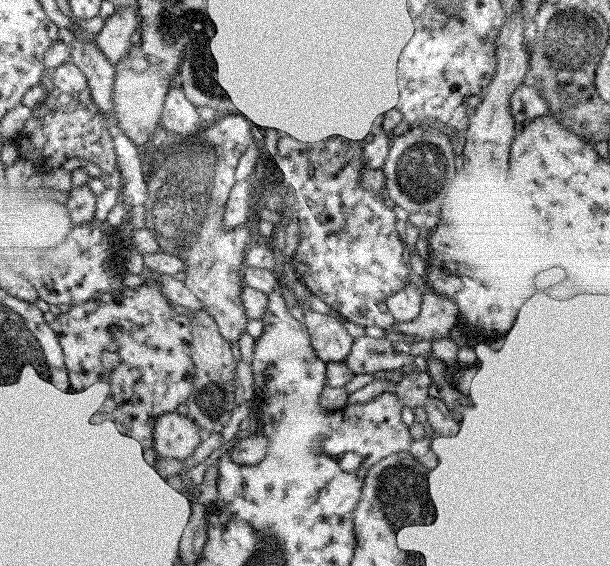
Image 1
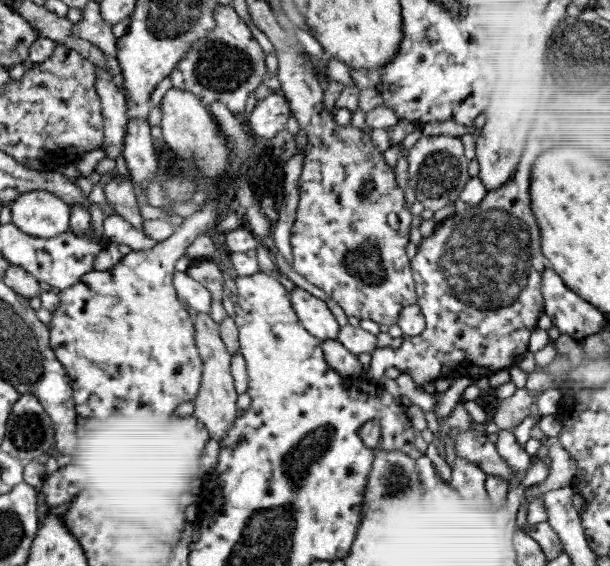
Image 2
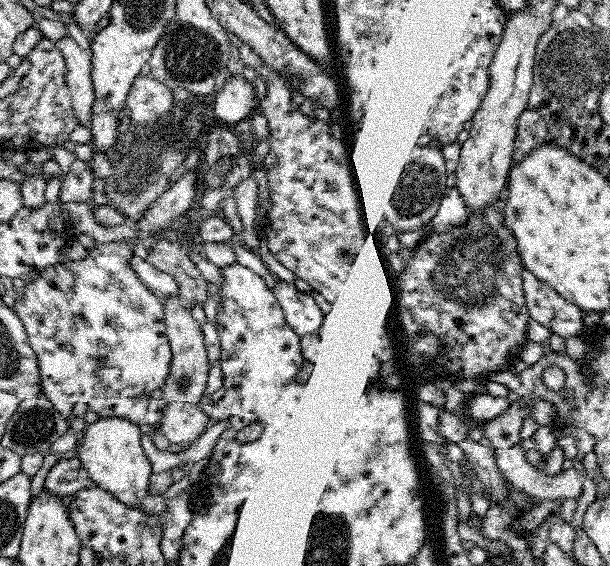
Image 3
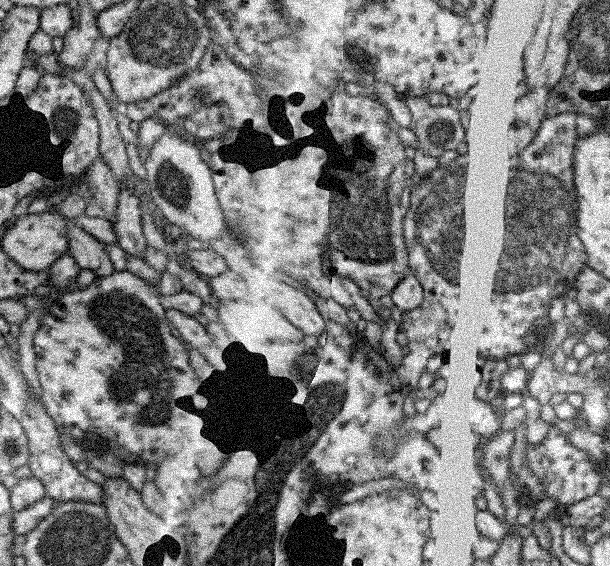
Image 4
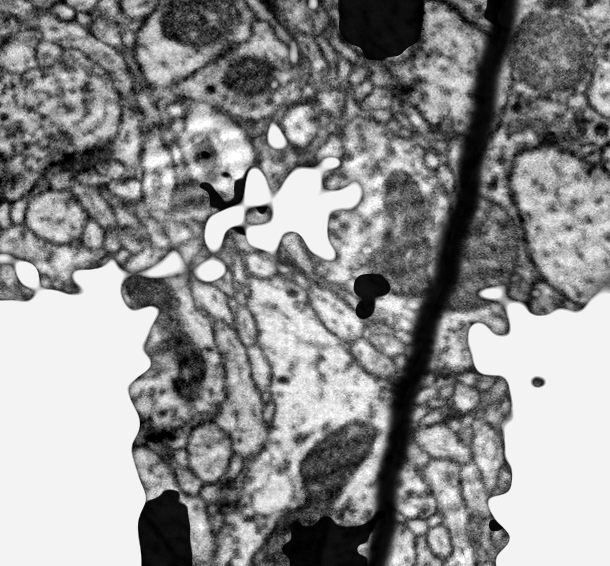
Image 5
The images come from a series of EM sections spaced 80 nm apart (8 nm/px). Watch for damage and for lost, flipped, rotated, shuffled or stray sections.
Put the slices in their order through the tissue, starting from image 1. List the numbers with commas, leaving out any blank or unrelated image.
1, 3, 2, 5, 4

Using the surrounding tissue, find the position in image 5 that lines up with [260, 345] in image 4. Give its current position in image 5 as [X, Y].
[291, 345]

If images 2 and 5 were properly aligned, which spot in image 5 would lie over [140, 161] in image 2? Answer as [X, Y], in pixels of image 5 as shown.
[153, 164]

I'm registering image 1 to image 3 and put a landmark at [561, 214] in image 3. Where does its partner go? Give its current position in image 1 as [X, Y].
[565, 192]

